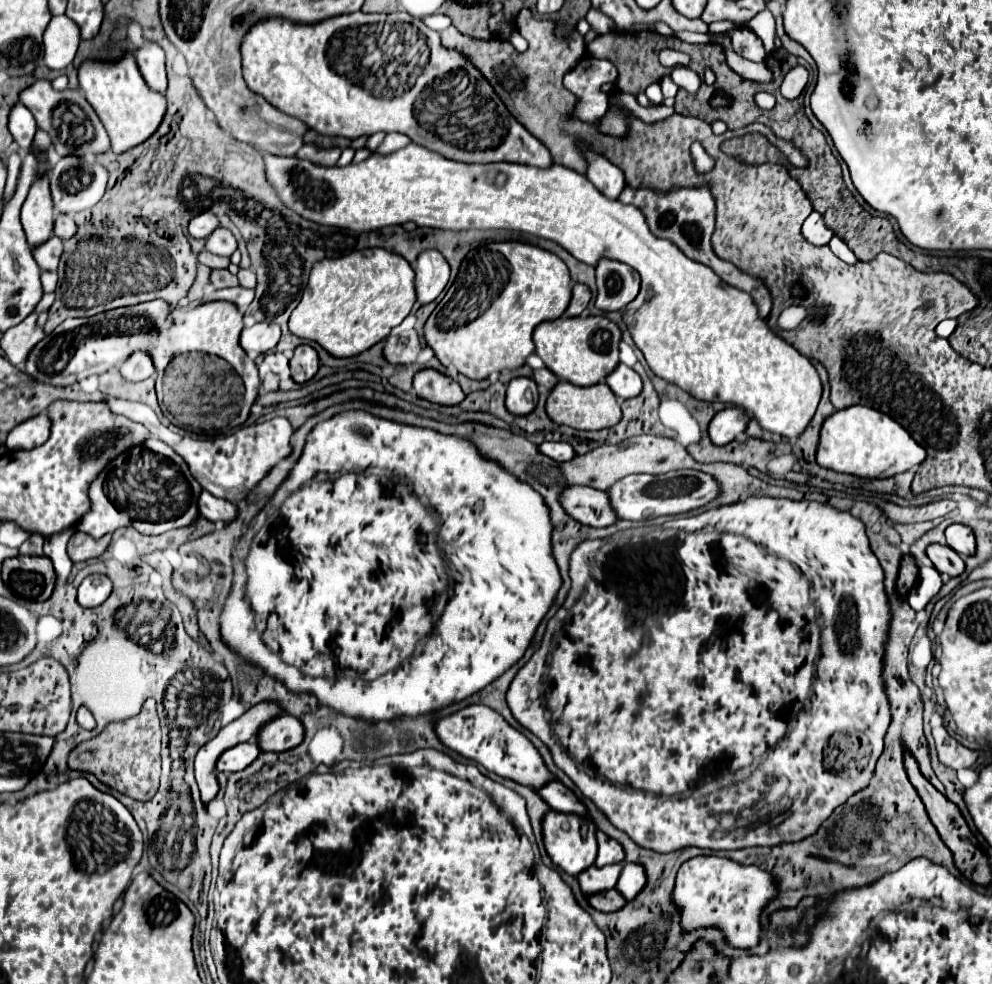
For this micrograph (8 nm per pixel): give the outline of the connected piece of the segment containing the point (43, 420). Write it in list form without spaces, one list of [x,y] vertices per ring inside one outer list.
[[[40,414],[36,418],[30,418],[28,422],[16,426],[6,440],[6,446],[10,450],[32,450],[34,446],[40,446],[50,436],[50,418],[46,414]]]

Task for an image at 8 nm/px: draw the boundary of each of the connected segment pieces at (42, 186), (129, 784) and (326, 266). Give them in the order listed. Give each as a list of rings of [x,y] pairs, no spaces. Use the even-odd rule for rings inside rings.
[[[46,174],[36,180],[22,206],[22,226],[30,248],[44,244],[52,236],[54,210],[52,210],[52,198]]]
[[[150,698],[144,702],[142,712],[126,722],[116,722],[112,726],[106,726],[106,730],[96,736],[94,740],[88,740],[80,744],[76,750],[70,754],[70,768],[72,770],[82,770],[90,772],[94,776],[102,776],[102,784],[118,790],[134,800],[150,800],[160,782],[160,740],[162,740],[162,730],[160,730],[160,718],[156,714],[156,702]],[[84,752],[92,752],[92,760],[84,762],[80,756]]]
[[[380,248],[356,250],[356,254],[346,254],[340,258],[330,258],[316,262],[312,268],[306,292],[290,316],[290,332],[298,338],[318,342],[334,358],[350,358],[368,350],[370,346],[384,340],[392,328],[396,328],[412,310],[416,302],[414,292],[414,270],[398,254],[384,252]]]

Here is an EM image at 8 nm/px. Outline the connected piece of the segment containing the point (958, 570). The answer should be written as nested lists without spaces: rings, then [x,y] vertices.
[[[930,544],[928,546],[928,556],[934,562],[936,570],[940,574],[948,574],[948,576],[960,576],[966,568],[964,560],[960,558],[960,554],[956,554],[950,546],[942,546],[942,544]]]

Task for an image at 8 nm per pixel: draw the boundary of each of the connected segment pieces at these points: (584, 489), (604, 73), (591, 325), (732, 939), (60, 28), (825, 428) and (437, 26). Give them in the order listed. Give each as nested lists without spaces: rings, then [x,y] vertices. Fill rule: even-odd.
[[[566,486],[558,500],[566,514],[584,526],[600,528],[616,522],[616,516],[608,510],[608,498],[604,498],[604,492],[590,486]]]
[[[586,54],[576,68],[564,74],[564,88],[576,94],[578,100],[570,116],[586,124],[598,122],[608,108],[608,98],[600,92],[600,86],[606,82],[616,82],[616,78],[618,72],[612,62]]]
[[[606,316],[558,318],[552,322],[542,322],[534,330],[536,354],[544,360],[546,368],[552,370],[560,380],[568,380],[576,386],[598,384],[618,366],[620,338],[620,328]]]
[[[696,856],[680,866],[670,900],[680,910],[684,934],[698,928],[716,928],[730,948],[748,950],[760,944],[760,914],[778,894],[776,878],[758,866],[744,866],[720,856]]]
[[[52,18],[44,32],[44,64],[50,70],[62,70],[72,64],[80,42],[78,26],[68,18]]]
[[[848,406],[830,414],[820,428],[816,450],[816,462],[822,468],[860,478],[890,478],[912,466],[920,466],[924,458],[922,446],[918,446],[896,420],[868,406]]]
[[[434,14],[434,16],[428,16],[428,18],[424,18],[422,20],[428,28],[432,28],[432,30],[436,30],[436,32],[440,32],[440,30],[444,30],[444,28],[448,28],[452,22],[450,22],[450,18],[448,16],[442,16],[442,14]]]

